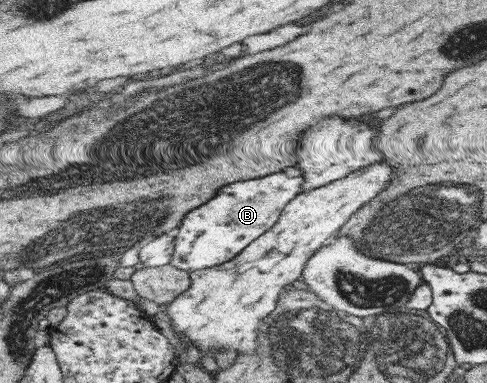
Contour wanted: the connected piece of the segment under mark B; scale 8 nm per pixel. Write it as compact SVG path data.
M292 166L266 177L226 185L214 199L192 210L182 221L175 237L175 252L170 264L192 273L215 268L234 259L240 251L276 225L286 203L301 192L302 183L302 171Z

